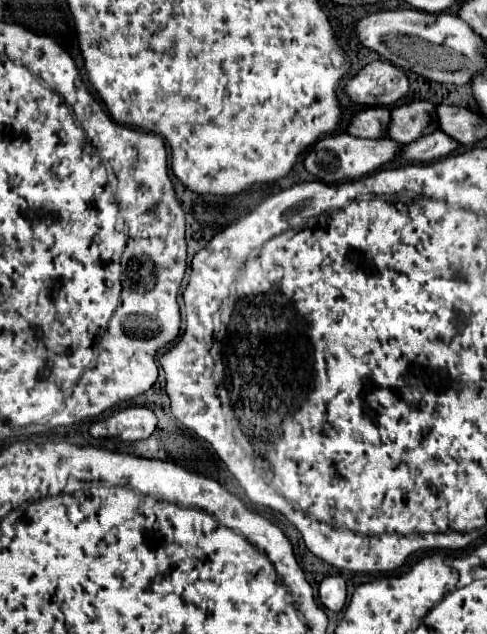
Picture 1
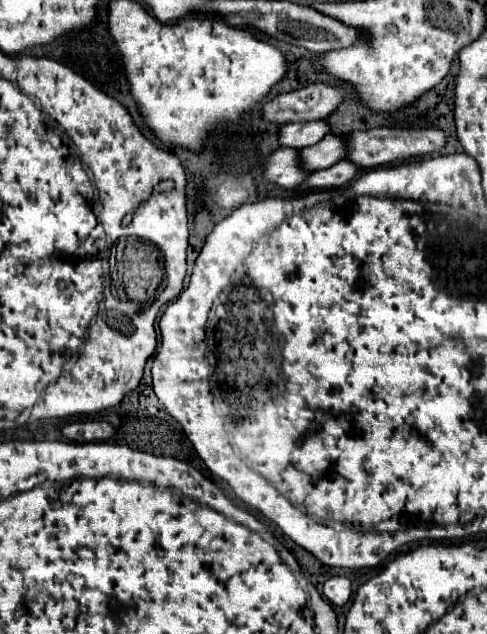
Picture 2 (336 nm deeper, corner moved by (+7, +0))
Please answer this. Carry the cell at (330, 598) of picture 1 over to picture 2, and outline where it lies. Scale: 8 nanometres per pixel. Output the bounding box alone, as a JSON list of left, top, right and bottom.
[323,577,351,605]

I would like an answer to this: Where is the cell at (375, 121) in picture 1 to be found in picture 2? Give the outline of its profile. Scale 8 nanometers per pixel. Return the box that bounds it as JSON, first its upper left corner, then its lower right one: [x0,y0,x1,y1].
[279,119,331,149]

